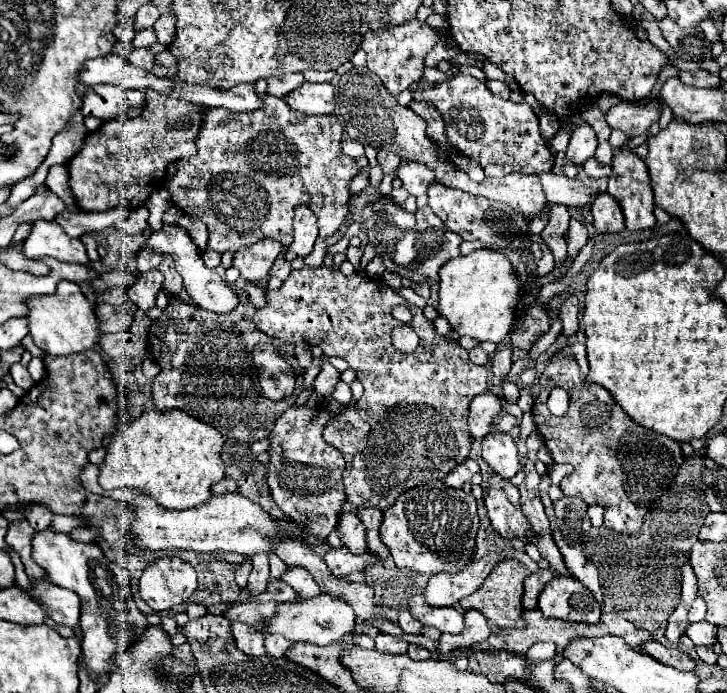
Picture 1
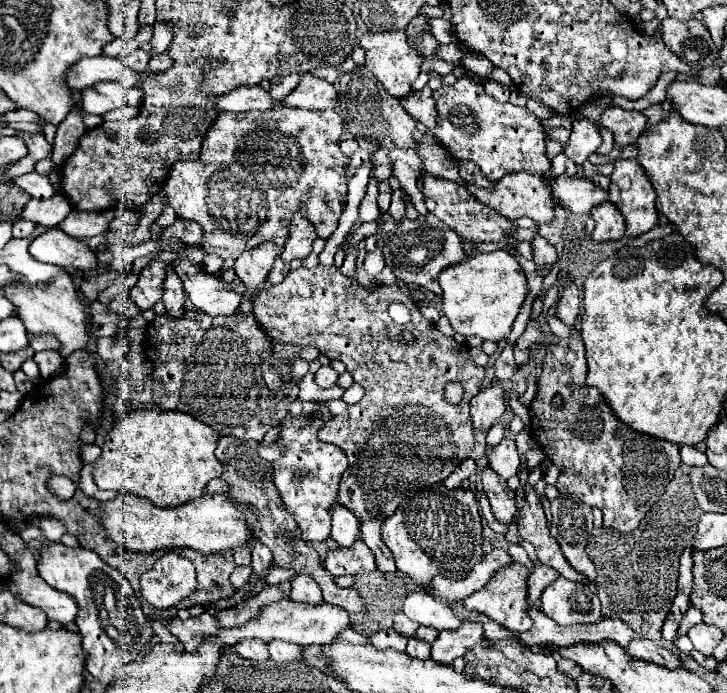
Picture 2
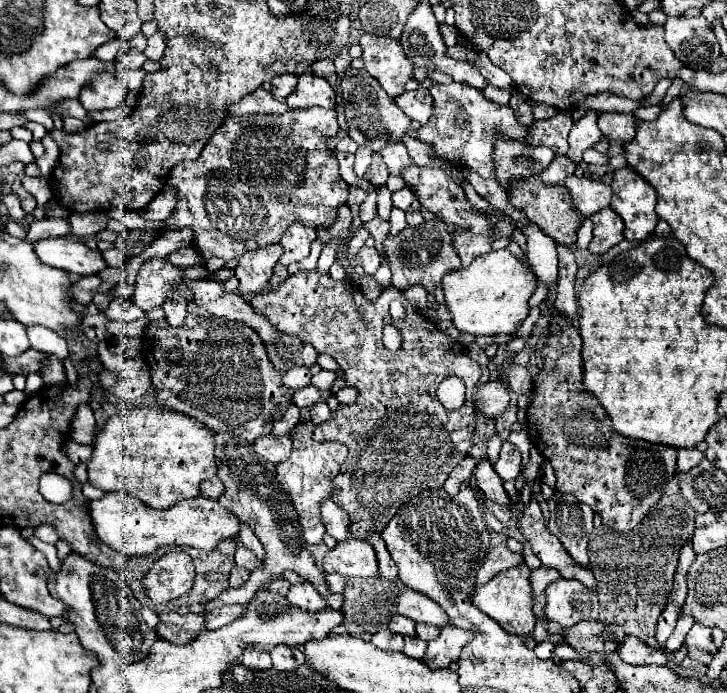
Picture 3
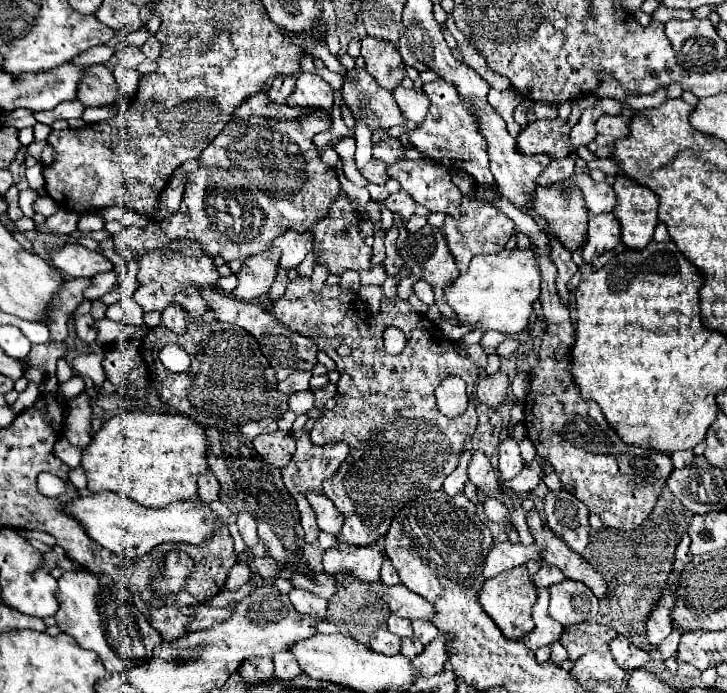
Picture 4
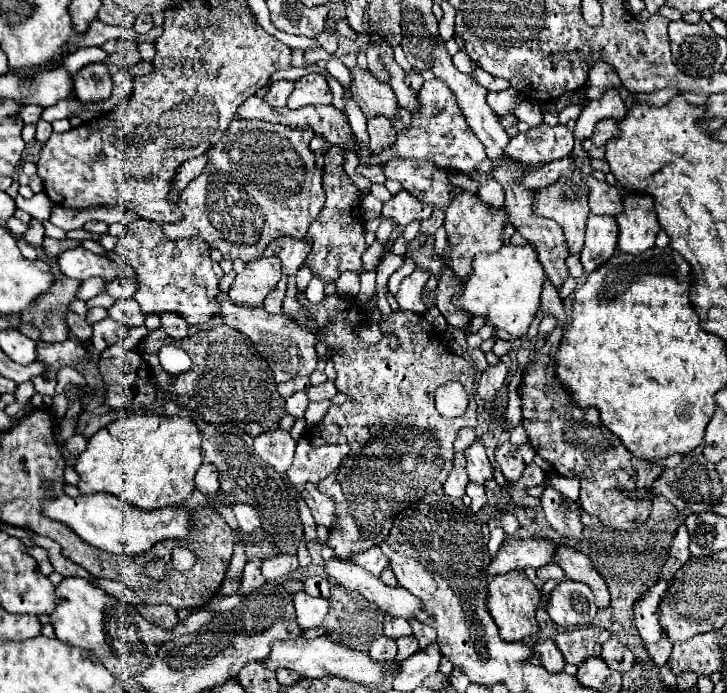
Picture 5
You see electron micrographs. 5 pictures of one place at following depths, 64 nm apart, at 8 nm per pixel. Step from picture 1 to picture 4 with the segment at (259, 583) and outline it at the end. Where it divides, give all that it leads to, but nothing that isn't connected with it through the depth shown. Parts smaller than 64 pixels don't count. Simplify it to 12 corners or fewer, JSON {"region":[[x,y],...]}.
{"region":[[252,512],[238,514],[238,528],[246,542],[258,542],[256,518]]}

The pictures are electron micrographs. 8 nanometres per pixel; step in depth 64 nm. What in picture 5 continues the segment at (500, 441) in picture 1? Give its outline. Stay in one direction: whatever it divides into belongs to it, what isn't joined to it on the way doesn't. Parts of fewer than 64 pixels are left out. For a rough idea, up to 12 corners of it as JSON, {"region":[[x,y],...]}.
{"region":[[512,442],[496,448],[496,462],[508,482],[526,468]]}

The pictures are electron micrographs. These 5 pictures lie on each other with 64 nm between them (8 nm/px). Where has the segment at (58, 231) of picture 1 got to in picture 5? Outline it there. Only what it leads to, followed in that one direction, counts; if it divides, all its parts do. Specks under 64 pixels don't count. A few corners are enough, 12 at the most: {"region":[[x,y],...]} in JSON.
{"region":[[82,248],[62,252],[64,276],[80,282],[124,278],[120,264]]}

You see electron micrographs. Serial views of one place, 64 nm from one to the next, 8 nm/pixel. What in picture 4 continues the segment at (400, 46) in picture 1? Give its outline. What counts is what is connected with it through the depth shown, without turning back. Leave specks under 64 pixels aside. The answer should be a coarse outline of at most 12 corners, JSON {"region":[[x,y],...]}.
{"region":[[362,38],[368,74],[388,90],[406,76],[398,48]]}

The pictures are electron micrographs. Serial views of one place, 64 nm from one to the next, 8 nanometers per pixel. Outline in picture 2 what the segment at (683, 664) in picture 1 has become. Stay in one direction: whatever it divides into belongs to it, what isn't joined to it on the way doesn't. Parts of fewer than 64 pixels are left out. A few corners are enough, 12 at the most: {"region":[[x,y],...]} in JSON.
{"region":[[646,638],[632,640],[626,654],[640,660],[680,666],[680,656]]}

